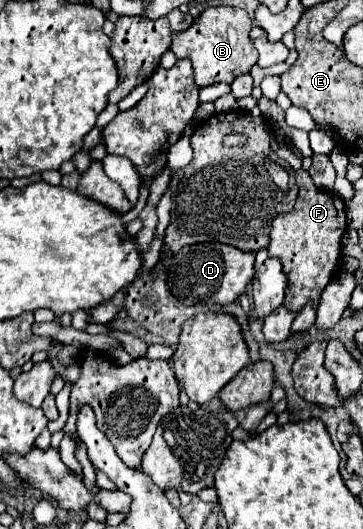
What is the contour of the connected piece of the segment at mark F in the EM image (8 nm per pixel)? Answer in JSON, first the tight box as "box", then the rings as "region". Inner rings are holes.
{"box":[267,171,347,311],"region":[[[297,171],[299,199],[293,211],[277,215],[271,227],[271,243],[267,247],[269,257],[277,257],[287,275],[285,307],[289,311],[301,311],[307,303],[319,307],[323,289],[341,269],[341,237],[347,229],[345,203],[339,195],[321,191],[311,181],[309,173]]]}

